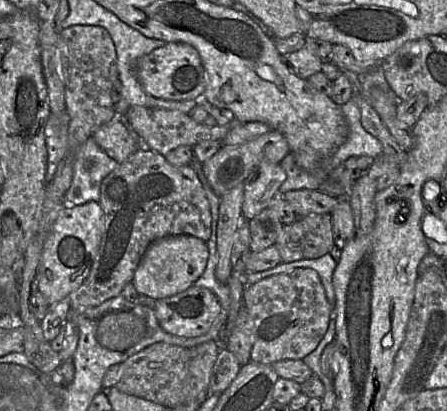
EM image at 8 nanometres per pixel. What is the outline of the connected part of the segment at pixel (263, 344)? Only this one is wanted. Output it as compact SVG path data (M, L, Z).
M296 268L290 272L273 275L247 286L243 291L243 303L252 322L250 360L269 365L281 360L302 360L314 351L327 331L334 308L327 300L318 273L311 268Z

